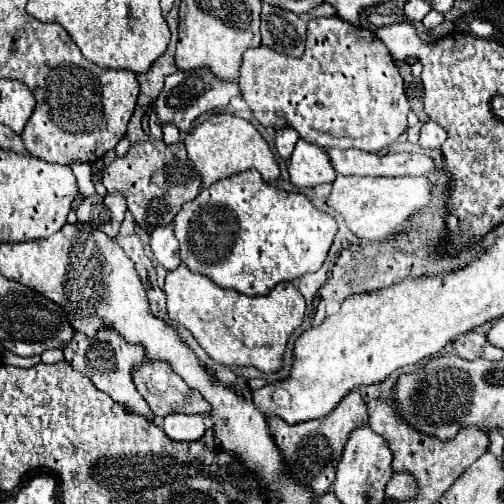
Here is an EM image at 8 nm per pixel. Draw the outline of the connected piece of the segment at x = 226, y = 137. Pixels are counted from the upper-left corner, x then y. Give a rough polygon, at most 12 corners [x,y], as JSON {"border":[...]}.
{"border":[[211,115],[185,137],[203,187],[279,165],[245,119]]}

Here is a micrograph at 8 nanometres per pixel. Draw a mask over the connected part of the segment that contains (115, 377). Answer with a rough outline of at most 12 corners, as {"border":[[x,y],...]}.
{"border":[[81,333],[65,361],[127,411],[155,419],[133,383],[143,347]]}

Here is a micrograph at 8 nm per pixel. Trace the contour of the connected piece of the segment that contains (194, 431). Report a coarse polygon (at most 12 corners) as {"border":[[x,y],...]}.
{"border":[[167,415],[163,431],[193,443],[205,433],[201,415]]}

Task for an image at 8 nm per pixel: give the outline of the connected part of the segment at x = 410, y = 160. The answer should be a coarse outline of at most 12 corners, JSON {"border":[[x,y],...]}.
{"border":[[327,149],[339,175],[429,175],[425,153]]}

